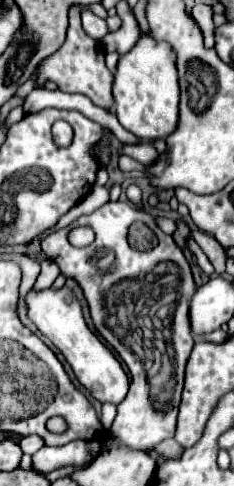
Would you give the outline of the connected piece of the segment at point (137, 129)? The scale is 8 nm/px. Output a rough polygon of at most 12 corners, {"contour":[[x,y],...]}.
{"contour":[[141,30],[113,76],[115,114],[143,140],[179,120],[177,54]]}

